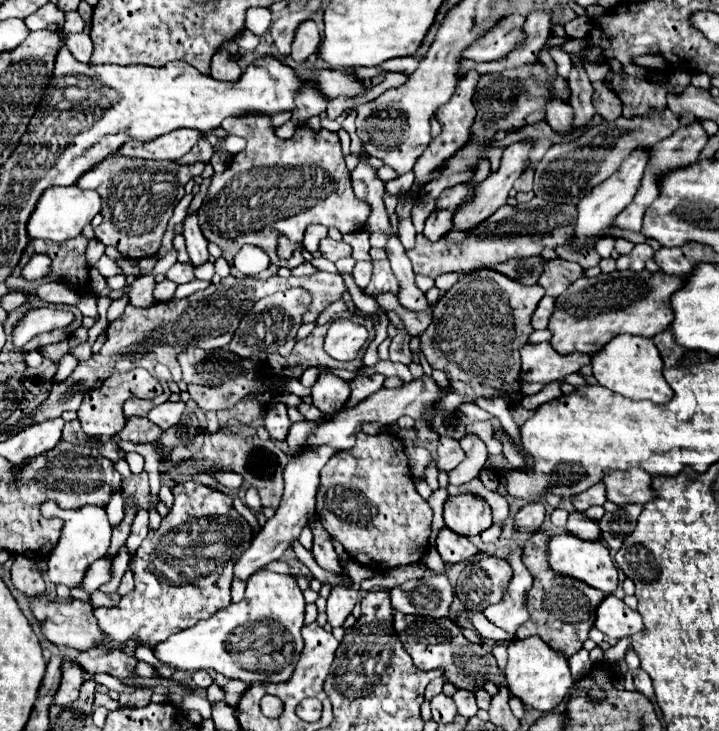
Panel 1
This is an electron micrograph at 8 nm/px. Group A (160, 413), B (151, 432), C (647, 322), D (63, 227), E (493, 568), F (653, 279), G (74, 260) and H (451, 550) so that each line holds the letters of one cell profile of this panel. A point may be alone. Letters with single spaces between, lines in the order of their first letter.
A
B
C F
D
E
G
H

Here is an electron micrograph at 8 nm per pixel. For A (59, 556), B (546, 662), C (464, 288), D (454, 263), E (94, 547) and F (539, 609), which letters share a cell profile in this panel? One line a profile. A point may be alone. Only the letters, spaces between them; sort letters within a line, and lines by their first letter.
A E
B
C
D
F

